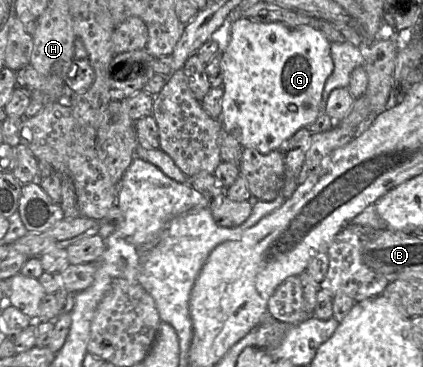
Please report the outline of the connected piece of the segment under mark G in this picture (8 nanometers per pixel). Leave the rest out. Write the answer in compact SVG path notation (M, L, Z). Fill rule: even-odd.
M239 17L231 22L229 41L222 52L223 70L223 97L220 122L224 131L233 135L243 148L254 148L262 154L279 150L286 140L292 137L299 129L309 127L320 115L320 104L323 89L328 77L332 74L334 63L331 57L331 42L315 26L302 25L295 28L282 23L259 23L246 17Z

